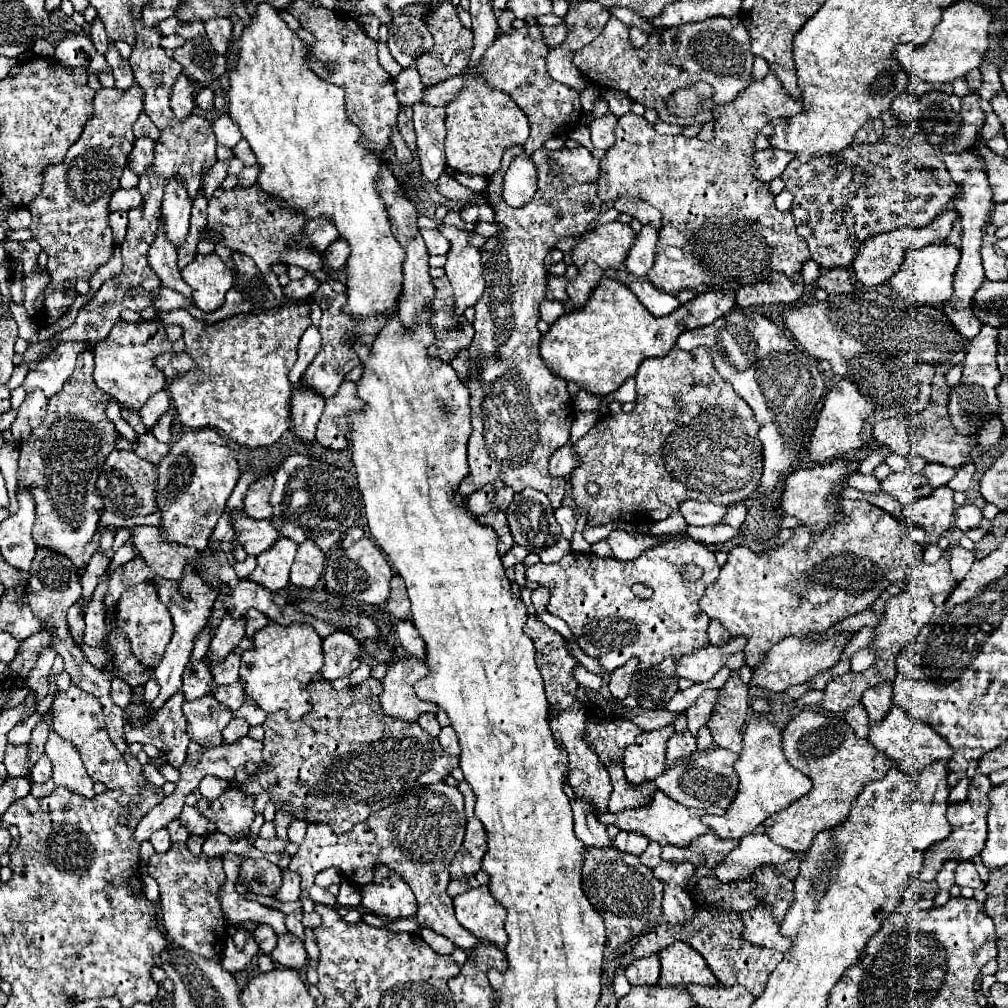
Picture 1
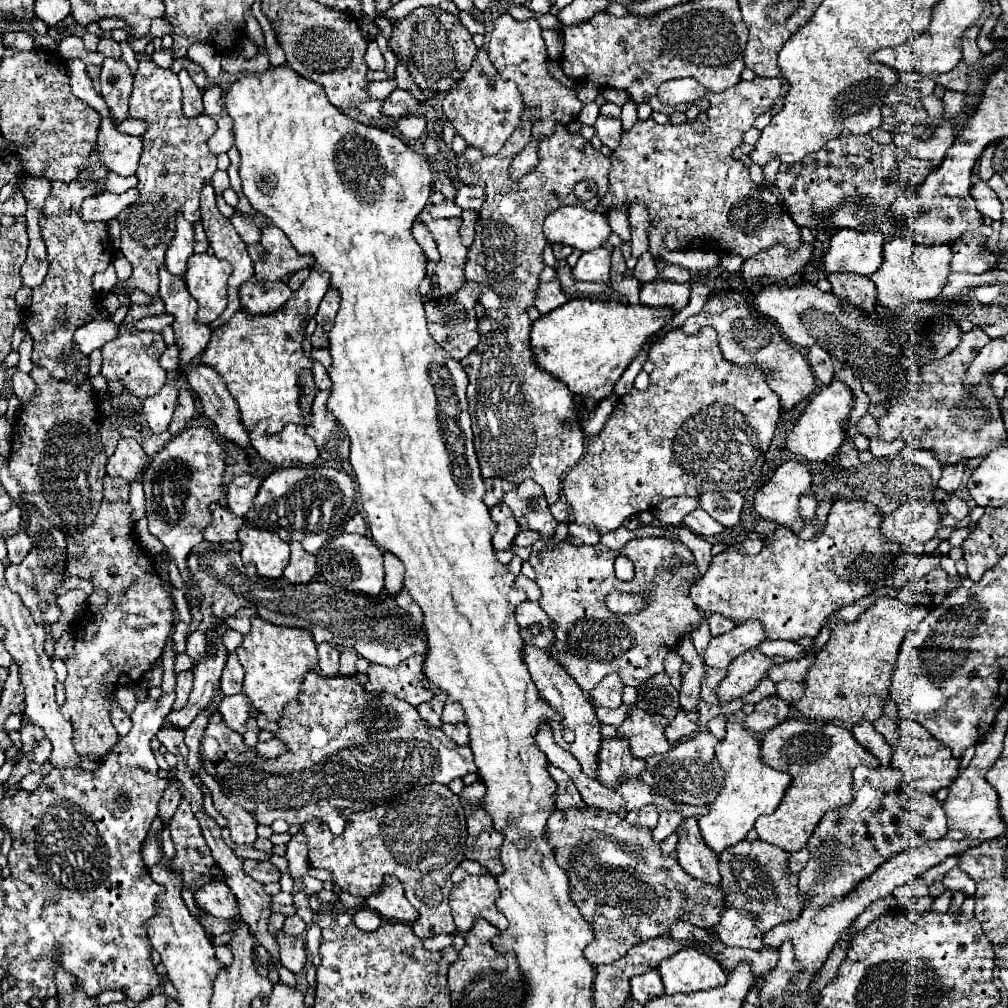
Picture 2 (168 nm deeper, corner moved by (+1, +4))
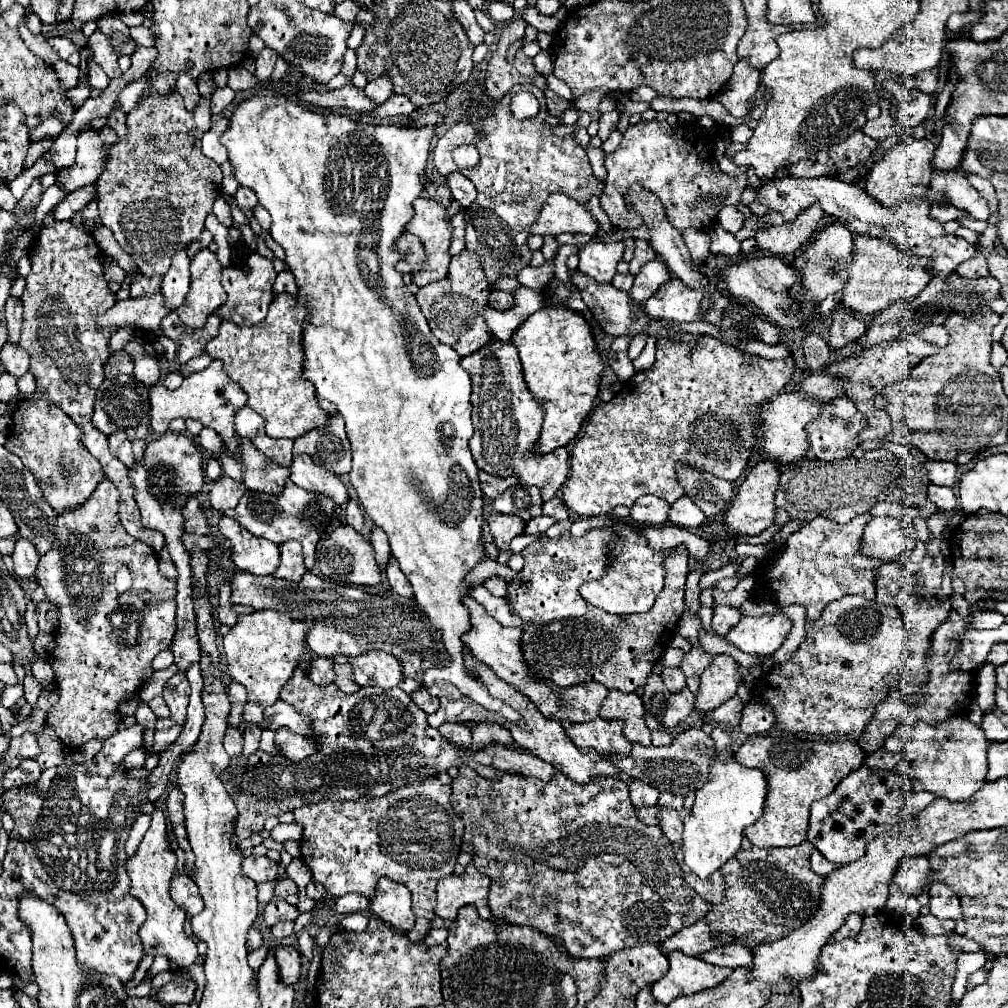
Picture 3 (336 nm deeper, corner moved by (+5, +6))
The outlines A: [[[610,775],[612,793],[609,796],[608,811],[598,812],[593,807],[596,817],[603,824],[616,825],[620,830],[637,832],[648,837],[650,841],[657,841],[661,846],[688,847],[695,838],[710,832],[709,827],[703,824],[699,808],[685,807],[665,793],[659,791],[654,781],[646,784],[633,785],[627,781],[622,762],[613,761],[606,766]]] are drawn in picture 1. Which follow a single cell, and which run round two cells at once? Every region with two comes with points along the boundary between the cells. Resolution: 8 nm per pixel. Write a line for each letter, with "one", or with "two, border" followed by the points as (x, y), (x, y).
A: two, border (657, 789), (647, 804), (638, 807), (625, 807), (618, 812), (608, 811)

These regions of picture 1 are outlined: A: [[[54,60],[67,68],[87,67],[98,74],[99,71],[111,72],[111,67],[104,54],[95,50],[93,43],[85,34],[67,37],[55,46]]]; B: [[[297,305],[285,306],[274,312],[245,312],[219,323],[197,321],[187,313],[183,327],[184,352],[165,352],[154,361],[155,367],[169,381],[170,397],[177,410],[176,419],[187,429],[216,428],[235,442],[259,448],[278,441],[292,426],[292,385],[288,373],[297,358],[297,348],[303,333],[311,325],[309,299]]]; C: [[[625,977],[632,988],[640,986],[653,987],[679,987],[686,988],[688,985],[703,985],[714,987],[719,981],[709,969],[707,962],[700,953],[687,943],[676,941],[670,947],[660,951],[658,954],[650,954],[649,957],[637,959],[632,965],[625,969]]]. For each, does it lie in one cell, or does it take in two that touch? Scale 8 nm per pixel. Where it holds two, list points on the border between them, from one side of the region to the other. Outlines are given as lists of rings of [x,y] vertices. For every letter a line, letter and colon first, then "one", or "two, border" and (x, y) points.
A: one
B: two, border (184, 351), (194, 362), (194, 366), (186, 372), (175, 375), (169, 381)
C: two, border (658, 954), (659, 969), (658, 984)

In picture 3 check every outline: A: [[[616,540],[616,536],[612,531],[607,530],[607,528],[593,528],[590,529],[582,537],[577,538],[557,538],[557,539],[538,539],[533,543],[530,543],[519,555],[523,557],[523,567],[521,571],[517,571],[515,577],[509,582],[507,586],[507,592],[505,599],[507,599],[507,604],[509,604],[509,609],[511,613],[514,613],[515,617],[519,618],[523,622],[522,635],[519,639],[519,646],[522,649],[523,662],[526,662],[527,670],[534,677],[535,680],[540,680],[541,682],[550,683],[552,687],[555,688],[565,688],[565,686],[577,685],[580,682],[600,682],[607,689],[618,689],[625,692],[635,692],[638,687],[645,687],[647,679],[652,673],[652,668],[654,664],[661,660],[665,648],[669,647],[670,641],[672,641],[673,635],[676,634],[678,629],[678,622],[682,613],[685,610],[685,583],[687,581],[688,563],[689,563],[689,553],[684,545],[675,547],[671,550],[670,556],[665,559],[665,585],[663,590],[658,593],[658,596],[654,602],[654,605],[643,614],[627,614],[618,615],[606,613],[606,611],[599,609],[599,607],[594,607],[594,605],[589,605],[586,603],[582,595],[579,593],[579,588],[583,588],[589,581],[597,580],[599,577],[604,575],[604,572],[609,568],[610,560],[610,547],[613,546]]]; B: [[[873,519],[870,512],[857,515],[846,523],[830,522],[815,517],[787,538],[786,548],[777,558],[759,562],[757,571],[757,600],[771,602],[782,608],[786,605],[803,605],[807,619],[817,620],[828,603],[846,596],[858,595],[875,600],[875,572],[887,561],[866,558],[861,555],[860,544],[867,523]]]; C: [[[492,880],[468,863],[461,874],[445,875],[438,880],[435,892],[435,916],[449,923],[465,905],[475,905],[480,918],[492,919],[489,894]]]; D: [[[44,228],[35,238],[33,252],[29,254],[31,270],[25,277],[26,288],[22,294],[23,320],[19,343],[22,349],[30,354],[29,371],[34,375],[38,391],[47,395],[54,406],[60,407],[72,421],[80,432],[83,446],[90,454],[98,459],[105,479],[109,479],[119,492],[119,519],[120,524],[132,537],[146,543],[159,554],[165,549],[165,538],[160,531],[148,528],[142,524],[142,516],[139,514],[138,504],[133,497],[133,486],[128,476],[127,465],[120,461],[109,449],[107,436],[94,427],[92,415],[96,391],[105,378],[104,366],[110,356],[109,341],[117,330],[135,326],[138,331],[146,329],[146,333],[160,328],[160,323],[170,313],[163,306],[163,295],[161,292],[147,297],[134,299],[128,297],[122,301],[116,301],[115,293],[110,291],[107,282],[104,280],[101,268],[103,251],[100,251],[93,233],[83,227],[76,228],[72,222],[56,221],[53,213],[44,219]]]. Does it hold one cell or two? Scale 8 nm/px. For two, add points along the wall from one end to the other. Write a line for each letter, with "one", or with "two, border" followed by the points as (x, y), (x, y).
A: one
B: one
C: one
D: two, border (117, 302), (96, 320), (101, 326), (112, 325), (117, 329)

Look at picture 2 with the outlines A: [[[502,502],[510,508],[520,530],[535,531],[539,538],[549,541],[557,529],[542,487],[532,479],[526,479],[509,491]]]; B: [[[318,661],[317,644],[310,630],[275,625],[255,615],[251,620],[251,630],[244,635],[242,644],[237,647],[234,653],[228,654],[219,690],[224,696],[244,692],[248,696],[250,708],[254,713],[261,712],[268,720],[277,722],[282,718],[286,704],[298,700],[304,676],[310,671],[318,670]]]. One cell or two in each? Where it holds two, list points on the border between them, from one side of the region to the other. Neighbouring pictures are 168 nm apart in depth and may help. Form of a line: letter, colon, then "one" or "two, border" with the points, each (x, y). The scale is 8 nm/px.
A: one
B: two, border (235, 651), (238, 662), (244, 671), (241, 684), (242, 691)

